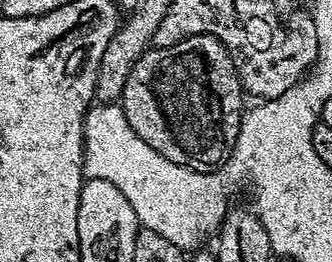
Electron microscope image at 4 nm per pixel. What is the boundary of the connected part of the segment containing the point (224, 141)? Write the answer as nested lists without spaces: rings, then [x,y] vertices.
[[[200,34],[199,36],[185,38],[179,44],[168,46],[167,48],[150,48],[145,51],[143,56],[139,56],[139,60],[131,68],[131,76],[127,76],[127,84],[121,93],[119,105],[122,112],[127,116],[127,124],[131,124],[131,128],[135,128],[135,132],[139,137],[141,137],[141,139],[147,144],[151,144],[151,148],[155,148],[155,152],[159,152],[167,160],[171,160],[180,166],[186,166],[187,168],[198,170],[204,174],[212,174],[213,171],[220,170],[233,154],[235,140],[239,136],[241,115],[243,113],[241,98],[243,99],[241,81],[237,75],[237,69],[233,63],[233,58],[229,55],[229,49],[227,49],[227,47],[215,36],[211,36],[210,34]]]

